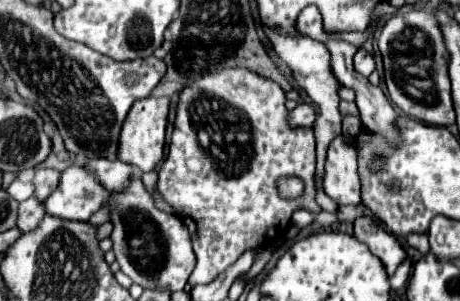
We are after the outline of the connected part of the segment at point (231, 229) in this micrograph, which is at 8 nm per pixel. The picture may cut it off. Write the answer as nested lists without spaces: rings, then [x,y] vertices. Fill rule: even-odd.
[[[223,69],[217,75],[207,75],[191,85],[185,85],[181,99],[179,99],[179,107],[177,107],[177,119],[175,119],[175,129],[173,129],[173,137],[171,137],[171,145],[169,145],[169,153],[165,157],[165,161],[161,163],[159,169],[159,181],[157,181],[157,193],[161,195],[161,199],[171,205],[173,213],[187,225],[189,233],[191,233],[191,243],[193,243],[193,251],[197,255],[197,265],[189,277],[189,285],[207,285],[211,281],[215,281],[215,277],[219,277],[219,273],[223,273],[229,265],[233,265],[243,251],[247,249],[255,249],[261,247],[265,243],[270,243],[273,238],[273,229],[276,234],[283,234],[284,230],[288,231],[291,223],[291,213],[299,207],[305,209],[317,209],[319,205],[315,203],[315,187],[313,187],[313,175],[315,175],[315,135],[313,135],[313,127],[297,127],[297,129],[287,129],[287,109],[285,109],[285,93],[283,89],[265,79],[259,77],[257,73],[251,73],[247,69]],[[281,177],[299,177],[305,185],[303,193],[297,199],[285,199],[279,195],[279,179]]]

